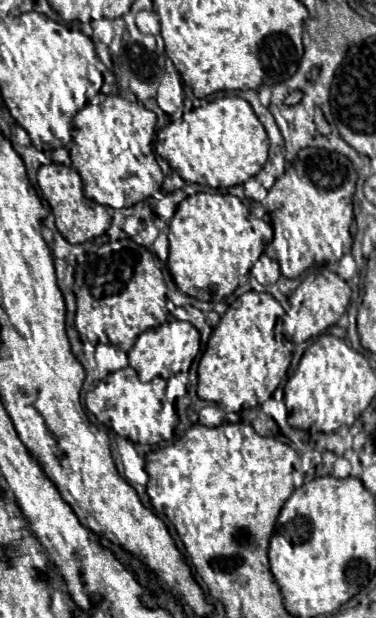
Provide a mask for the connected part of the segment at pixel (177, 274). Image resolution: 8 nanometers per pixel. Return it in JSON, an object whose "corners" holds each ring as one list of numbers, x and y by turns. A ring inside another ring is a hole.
{"corners":[[200,192,192,197,186,197,178,205,178,209,170,221,168,239,170,239,168,267,174,277,174,283,178,279,178,289,190,297,200,299,200,301,220,301,234,293,240,279,250,273,252,265,264,253,266,245,272,241,272,225,258,217,252,217,252,213,244,207,244,203,234,195],[208,285,218,287,214,295,208,293]]}

